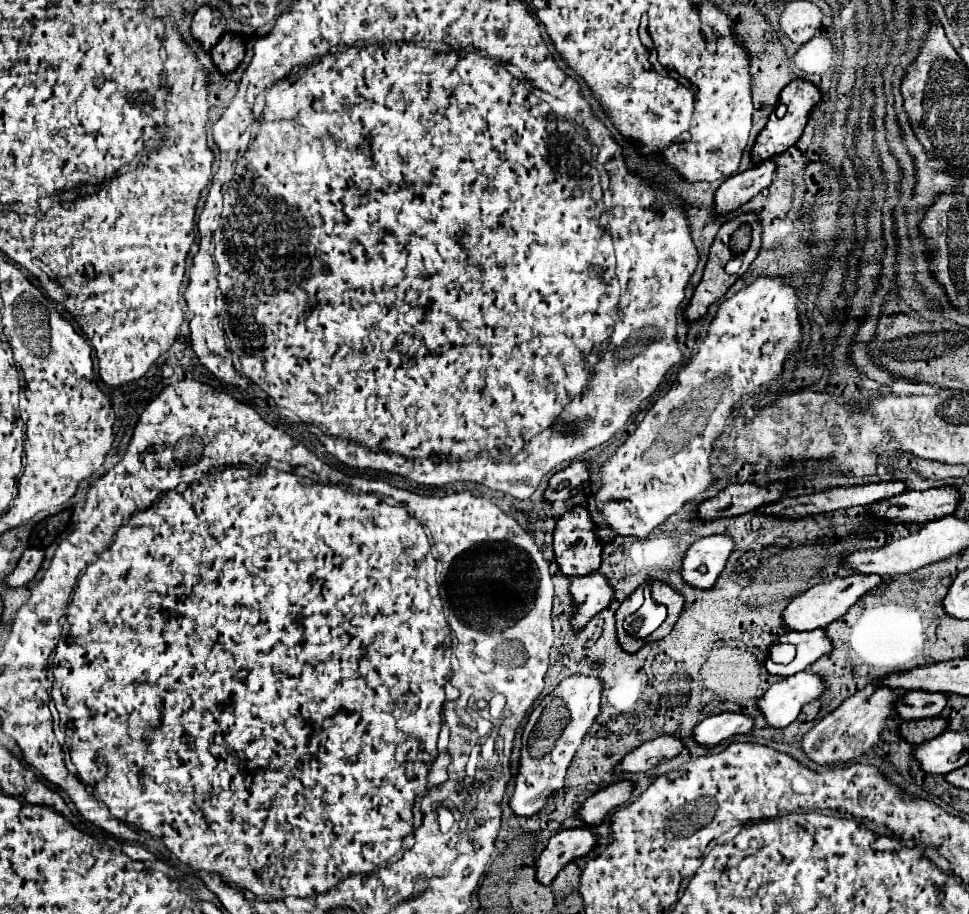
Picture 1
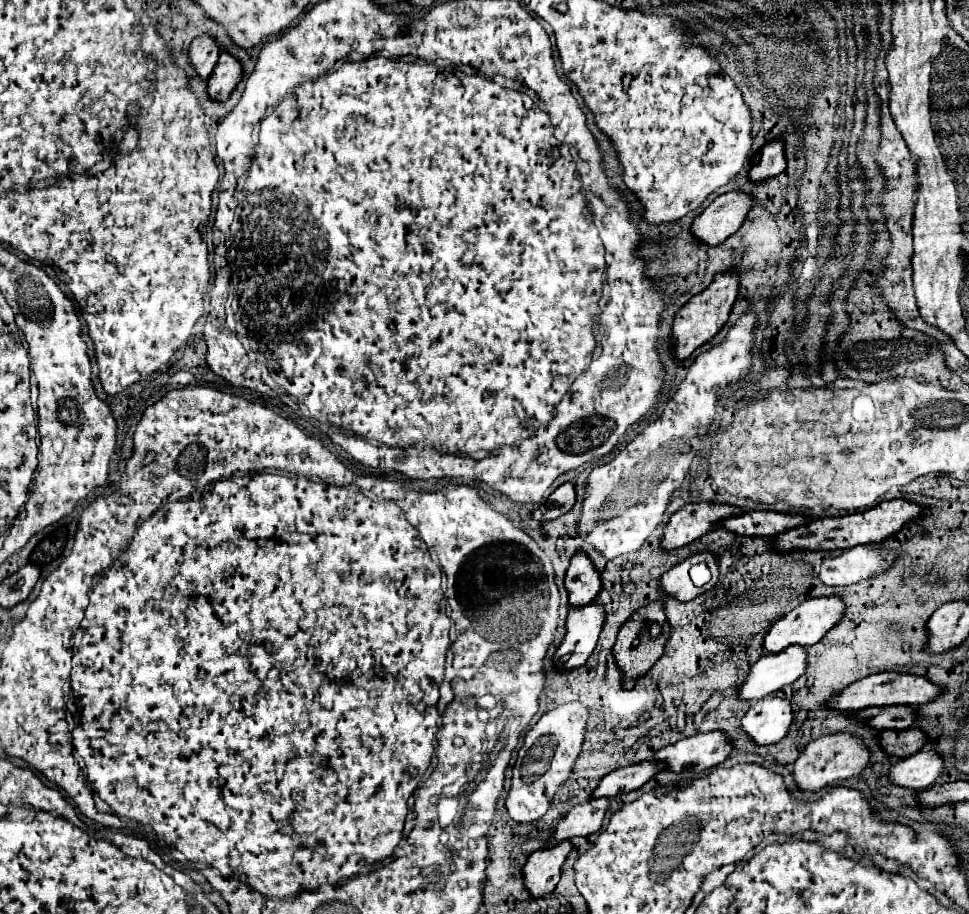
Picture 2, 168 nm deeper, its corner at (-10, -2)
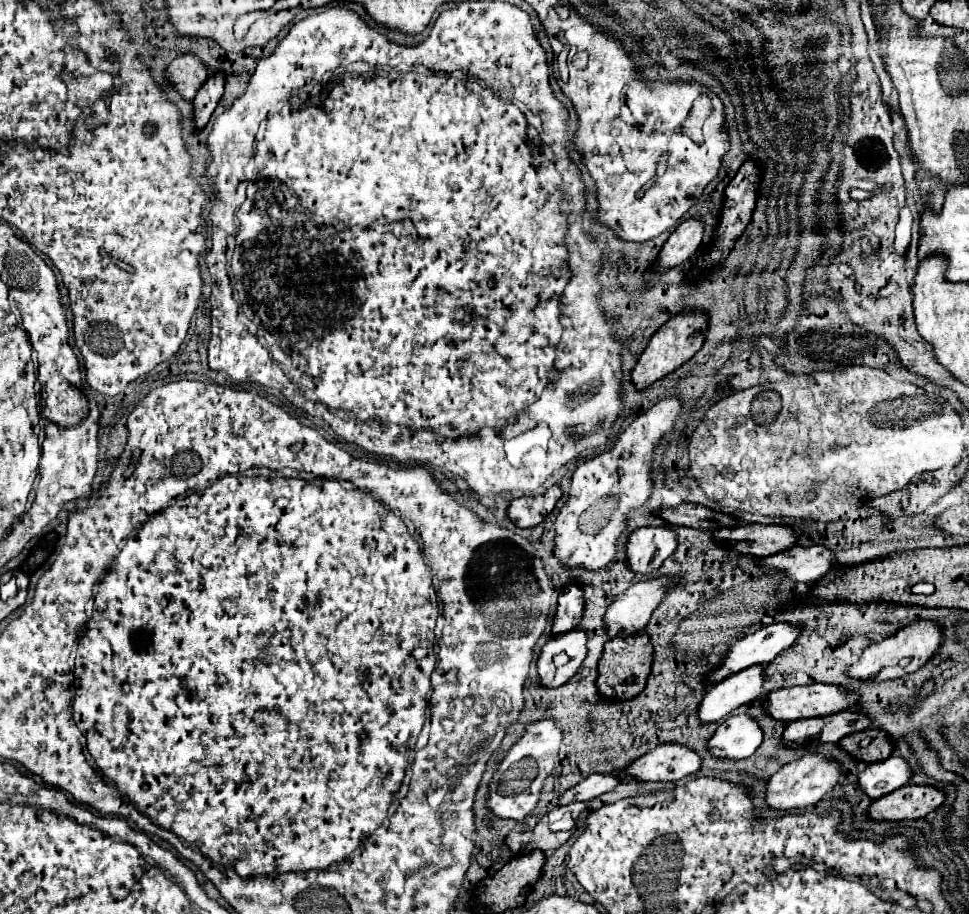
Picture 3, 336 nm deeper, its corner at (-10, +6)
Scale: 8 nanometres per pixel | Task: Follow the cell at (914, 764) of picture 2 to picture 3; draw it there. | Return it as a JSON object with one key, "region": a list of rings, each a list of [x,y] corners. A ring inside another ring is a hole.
{"region":[[[890,755],[886,761],[870,763],[858,773],[858,785],[870,799],[880,799],[910,779],[910,767],[900,755]]]}

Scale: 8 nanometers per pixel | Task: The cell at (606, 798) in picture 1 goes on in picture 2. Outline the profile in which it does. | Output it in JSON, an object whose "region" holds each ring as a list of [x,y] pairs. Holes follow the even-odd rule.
{"region":[[[602,797],[602,799],[590,799],[582,805],[572,807],[564,819],[558,823],[556,831],[554,831],[554,841],[564,841],[564,839],[572,839],[576,835],[590,835],[600,831],[606,811],[608,811],[610,799]]]}

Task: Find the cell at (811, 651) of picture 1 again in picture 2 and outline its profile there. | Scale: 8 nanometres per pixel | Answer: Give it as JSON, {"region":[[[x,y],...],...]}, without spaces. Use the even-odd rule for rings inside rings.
{"region":[[[788,647],[780,655],[762,655],[740,689],[742,699],[762,699],[784,685],[792,685],[808,669],[806,647]]]}

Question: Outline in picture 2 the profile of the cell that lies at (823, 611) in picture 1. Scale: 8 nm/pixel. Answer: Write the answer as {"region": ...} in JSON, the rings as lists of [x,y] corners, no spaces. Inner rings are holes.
{"region":[[[826,595],[826,597],[808,597],[804,603],[800,603],[800,607],[792,609],[788,615],[784,615],[778,623],[772,625],[772,629],[768,631],[768,635],[764,637],[764,647],[770,653],[778,653],[782,649],[786,649],[792,643],[800,643],[800,645],[814,645],[818,643],[836,623],[840,623],[840,619],[846,613],[846,605],[844,599],[840,595]]]}

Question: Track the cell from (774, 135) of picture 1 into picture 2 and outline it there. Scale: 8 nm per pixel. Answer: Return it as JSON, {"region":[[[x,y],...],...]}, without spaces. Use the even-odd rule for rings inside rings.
{"region":[[[774,139],[774,141],[768,141],[760,149],[756,159],[752,161],[750,179],[762,181],[762,179],[768,179],[768,177],[774,177],[774,175],[782,173],[784,169],[786,169],[784,143],[782,143],[782,139]]]}

